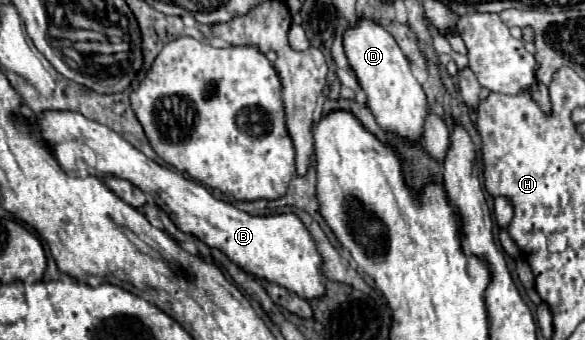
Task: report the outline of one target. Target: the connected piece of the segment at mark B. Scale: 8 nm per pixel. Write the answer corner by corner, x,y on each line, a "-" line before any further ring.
43,112
33,120
43,134
43,140
55,152
61,168
69,176
99,176
123,178
151,196
161,210
165,210
173,224
187,234
197,236
211,248
219,248
233,264
247,274
275,282
303,298
321,298
325,294
321,256
305,224
295,214
279,216
251,216
229,202
213,198
207,188
187,180
183,174
159,166
143,152
133,148
123,136
111,128
85,118
79,112

